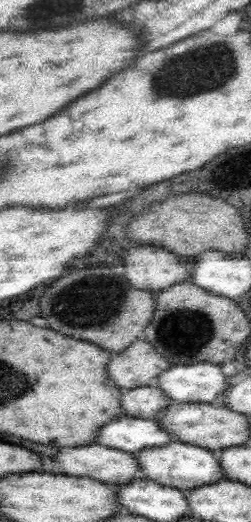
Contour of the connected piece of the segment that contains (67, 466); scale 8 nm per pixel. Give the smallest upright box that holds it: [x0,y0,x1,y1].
[50,444,138,486]

